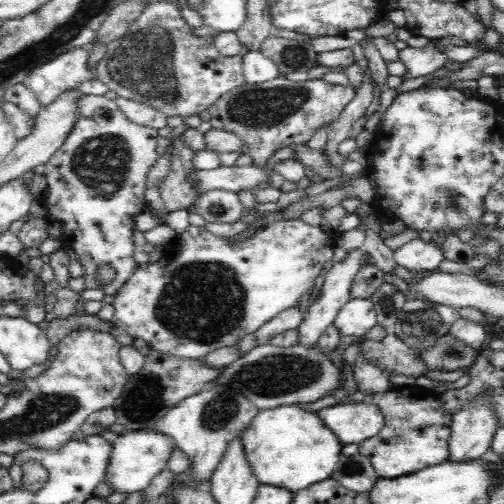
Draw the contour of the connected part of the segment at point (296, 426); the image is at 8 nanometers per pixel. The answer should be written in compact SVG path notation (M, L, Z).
M282 403L259 411L242 431L242 441L247 461L259 476L260 485L279 486L292 493L331 478L343 447L318 412L300 409L298 403Z

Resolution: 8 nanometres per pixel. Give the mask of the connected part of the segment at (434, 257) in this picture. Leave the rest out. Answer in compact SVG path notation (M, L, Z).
M420 236L393 251L393 254L396 265L408 271L435 270L444 258L443 248L436 246L434 242L422 242Z

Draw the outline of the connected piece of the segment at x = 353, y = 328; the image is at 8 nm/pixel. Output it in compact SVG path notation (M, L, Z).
M351 298L344 306L340 307L333 320L340 337L363 336L372 330L377 322L374 304L369 298Z

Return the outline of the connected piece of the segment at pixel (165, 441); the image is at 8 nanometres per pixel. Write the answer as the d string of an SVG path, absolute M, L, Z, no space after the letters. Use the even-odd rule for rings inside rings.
M157 429L152 431L127 431L118 434L112 443L110 461L107 464L107 474L104 476L104 483L110 484L112 493L140 492L150 486L154 476L167 468L166 463L170 456L170 451L174 448L174 438L164 434Z

